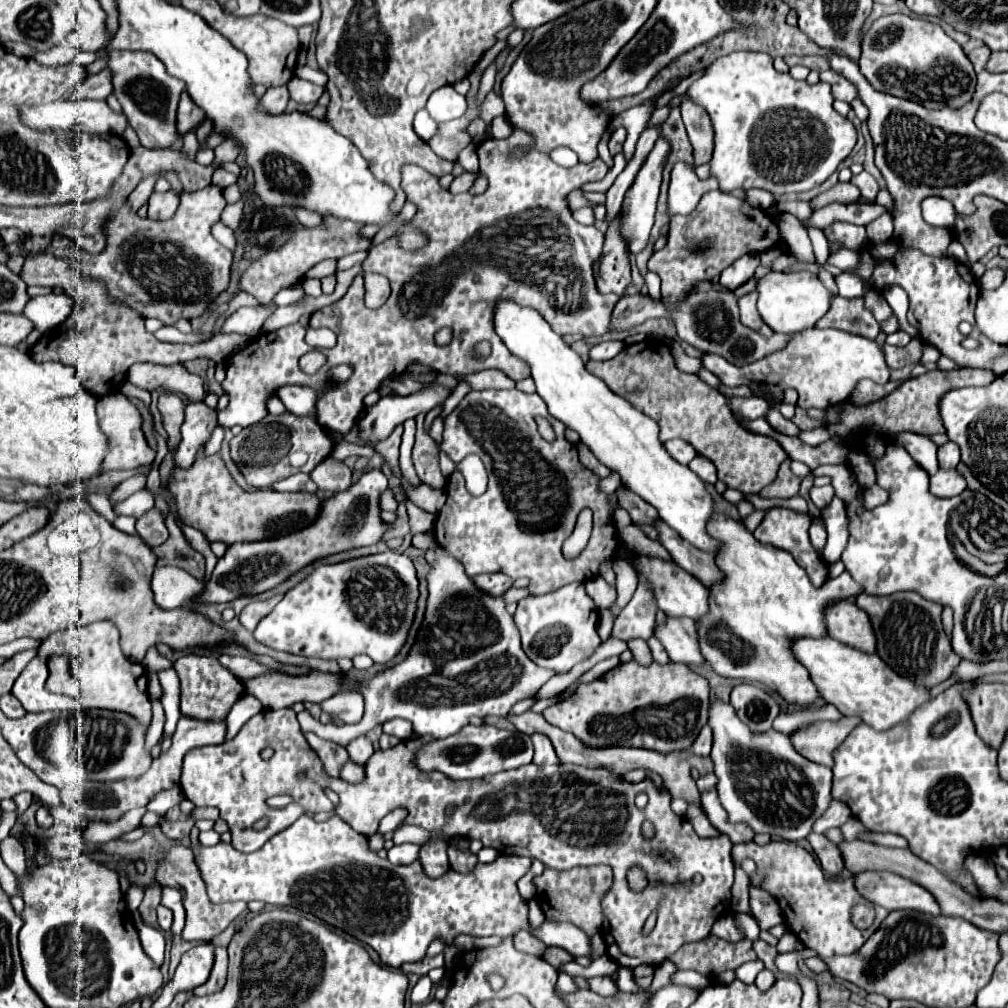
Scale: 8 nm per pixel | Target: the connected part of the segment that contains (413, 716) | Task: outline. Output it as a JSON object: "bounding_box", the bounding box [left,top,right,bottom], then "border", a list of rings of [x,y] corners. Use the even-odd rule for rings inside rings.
{"bounding_box":[349,548,553,740],"border":[[[437,548],[437,562],[431,566],[427,580],[429,580],[429,598],[427,598],[425,622],[423,628],[419,630],[417,642],[411,648],[409,656],[401,664],[373,678],[355,680],[361,684],[361,694],[365,696],[365,716],[359,724],[353,726],[349,724],[349,740],[351,736],[353,738],[365,736],[377,724],[383,724],[393,716],[409,720],[413,724],[413,730],[421,736],[429,734],[433,738],[447,738],[451,734],[457,734],[465,724],[469,724],[471,716],[479,718],[489,714],[505,716],[515,702],[535,696],[539,688],[553,676],[553,670],[539,668],[523,652],[513,616],[507,614],[503,598],[493,598],[481,592],[465,574],[461,562],[451,558],[443,548]]]}

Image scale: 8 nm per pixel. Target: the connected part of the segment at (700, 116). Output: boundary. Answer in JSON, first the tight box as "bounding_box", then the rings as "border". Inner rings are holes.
{"bounding_box":[681,98,713,166],"border":[[[683,98],[681,102],[681,116],[689,134],[689,140],[695,150],[695,166],[707,164],[713,154],[713,124],[709,114],[701,110],[691,98]]]}

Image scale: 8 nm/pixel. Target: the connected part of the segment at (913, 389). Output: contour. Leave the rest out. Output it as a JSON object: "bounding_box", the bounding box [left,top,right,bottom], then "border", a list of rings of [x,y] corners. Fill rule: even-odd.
{"bounding_box":[828,368,995,440],"border":[[[959,368],[959,370],[929,370],[923,376],[917,378],[909,378],[899,390],[895,390],[893,394],[869,402],[865,406],[855,406],[855,404],[847,404],[843,414],[841,414],[841,424],[835,424],[828,427],[831,438],[836,440],[844,439],[847,434],[855,434],[859,432],[859,428],[873,428],[877,426],[879,432],[883,432],[885,436],[891,434],[899,434],[899,432],[917,432],[917,434],[945,434],[943,428],[943,420],[939,416],[939,400],[943,394],[947,394],[949,390],[955,388],[963,388],[963,386],[987,386],[995,380],[995,376],[989,370],[971,370],[971,368]]]}

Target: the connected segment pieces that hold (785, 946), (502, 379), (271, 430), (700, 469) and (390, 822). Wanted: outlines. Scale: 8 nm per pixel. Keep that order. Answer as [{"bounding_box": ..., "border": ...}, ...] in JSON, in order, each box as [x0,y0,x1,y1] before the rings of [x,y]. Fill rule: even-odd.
[{"bounding_box":[776,933,795,953],"border":[[[785,933],[778,941],[776,949],[779,953],[787,953],[795,950],[795,934]]]},{"bounding_box":[461,370,515,390],"border":[[[485,370],[479,374],[471,374],[467,378],[461,378],[473,386],[473,390],[503,390],[503,388],[515,388],[515,382],[507,378],[499,370]]]},{"bounding_box":[229,412,333,490],"border":[[[291,412],[281,416],[267,414],[259,424],[241,430],[241,434],[229,442],[231,460],[237,464],[247,484],[259,490],[269,490],[275,482],[297,472],[309,474],[321,460],[331,454],[333,446],[333,440],[319,422],[313,418],[295,416]]]},{"bounding_box":[689,456,717,484],"border":[[[695,456],[693,462],[689,464],[689,468],[691,468],[703,482],[709,482],[709,484],[715,484],[715,482],[717,482],[717,470],[715,470],[713,462],[709,462],[707,458]]]},{"bounding_box":[379,810,405,834],"border":[[[393,810],[393,812],[389,812],[389,814],[381,820],[381,824],[379,824],[379,832],[387,834],[387,832],[395,830],[403,820],[405,820],[405,810]]]}]

